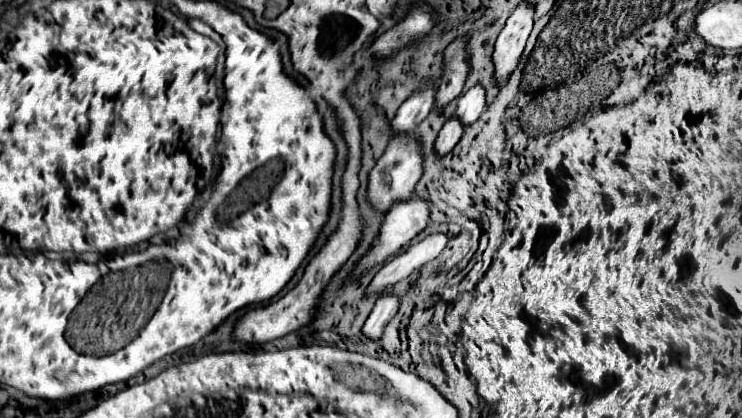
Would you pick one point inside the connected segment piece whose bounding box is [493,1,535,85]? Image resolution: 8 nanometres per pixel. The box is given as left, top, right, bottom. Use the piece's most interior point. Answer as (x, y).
(511, 42)

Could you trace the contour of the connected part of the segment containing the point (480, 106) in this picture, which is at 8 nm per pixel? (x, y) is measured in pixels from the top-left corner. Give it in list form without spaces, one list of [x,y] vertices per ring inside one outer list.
[[[475,83],[461,99],[457,107],[457,117],[463,121],[463,125],[471,125],[477,121],[481,111],[485,109],[485,87],[481,83]]]

